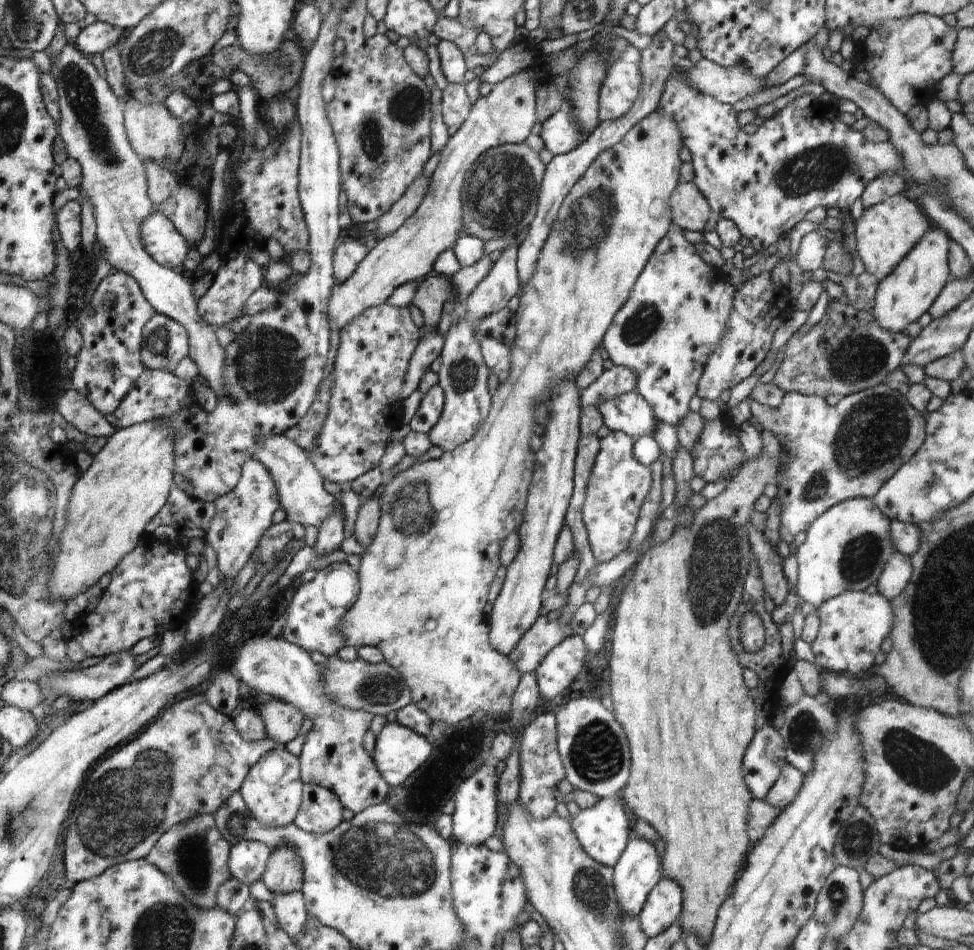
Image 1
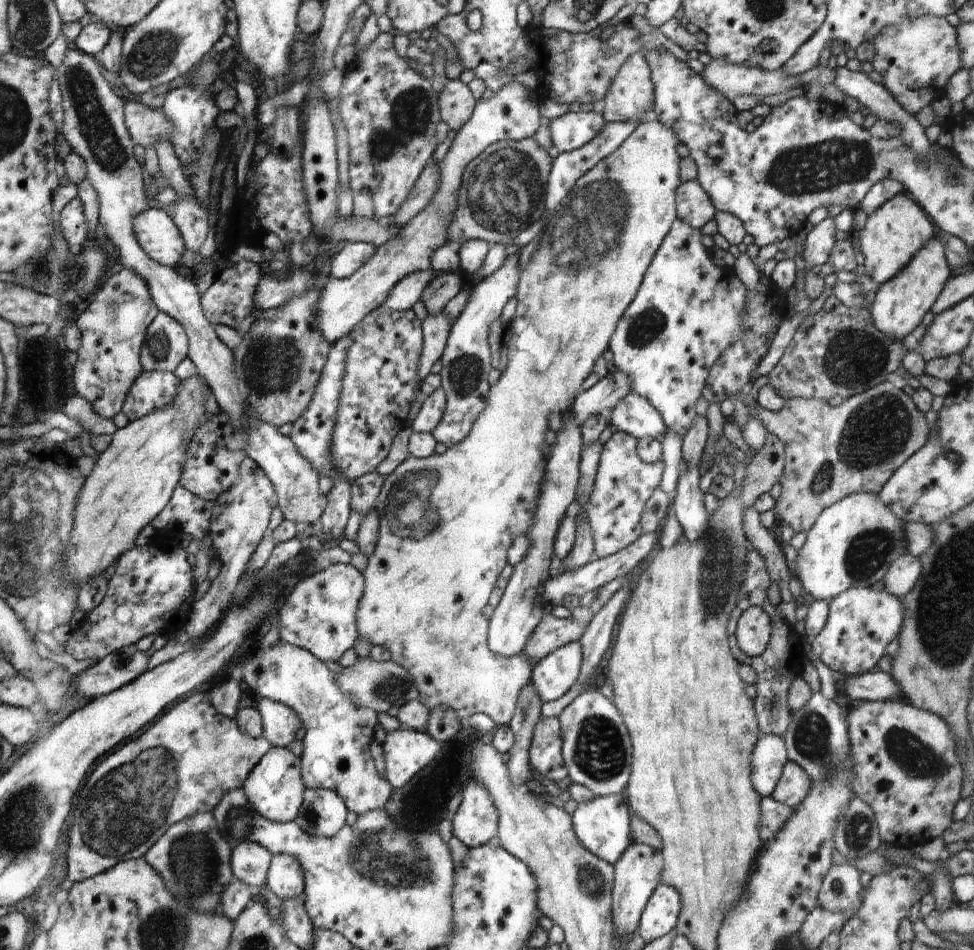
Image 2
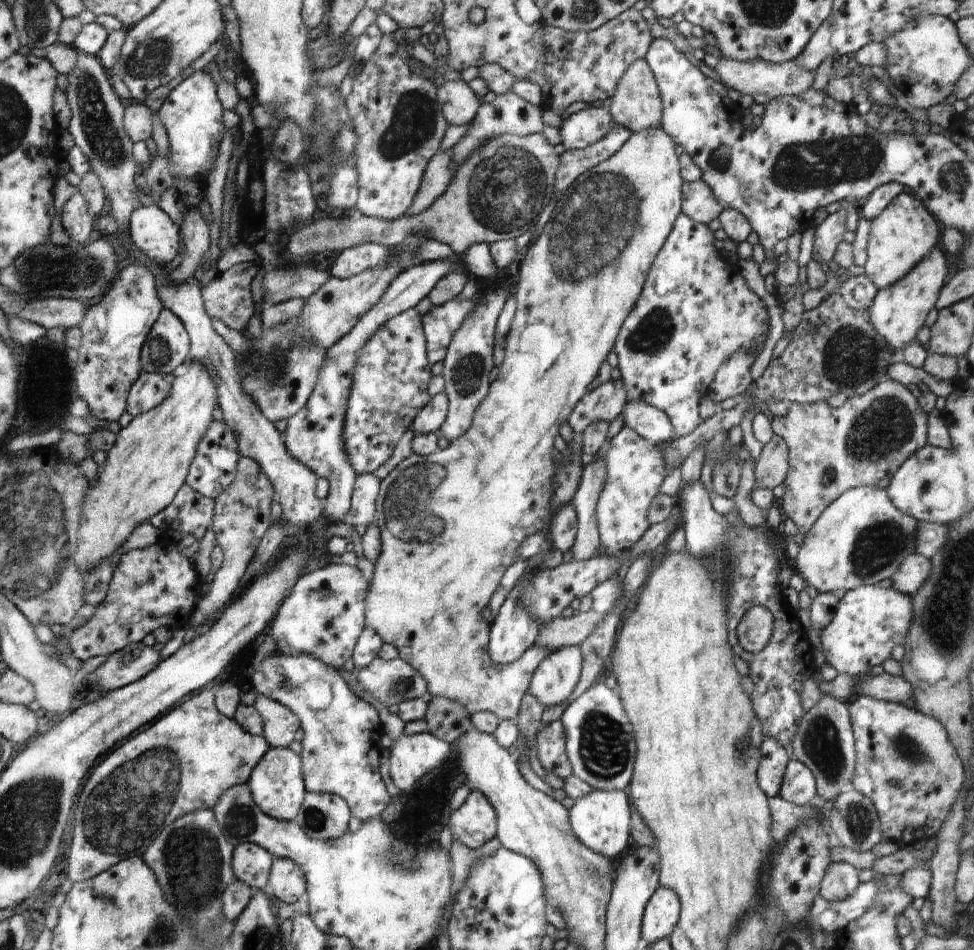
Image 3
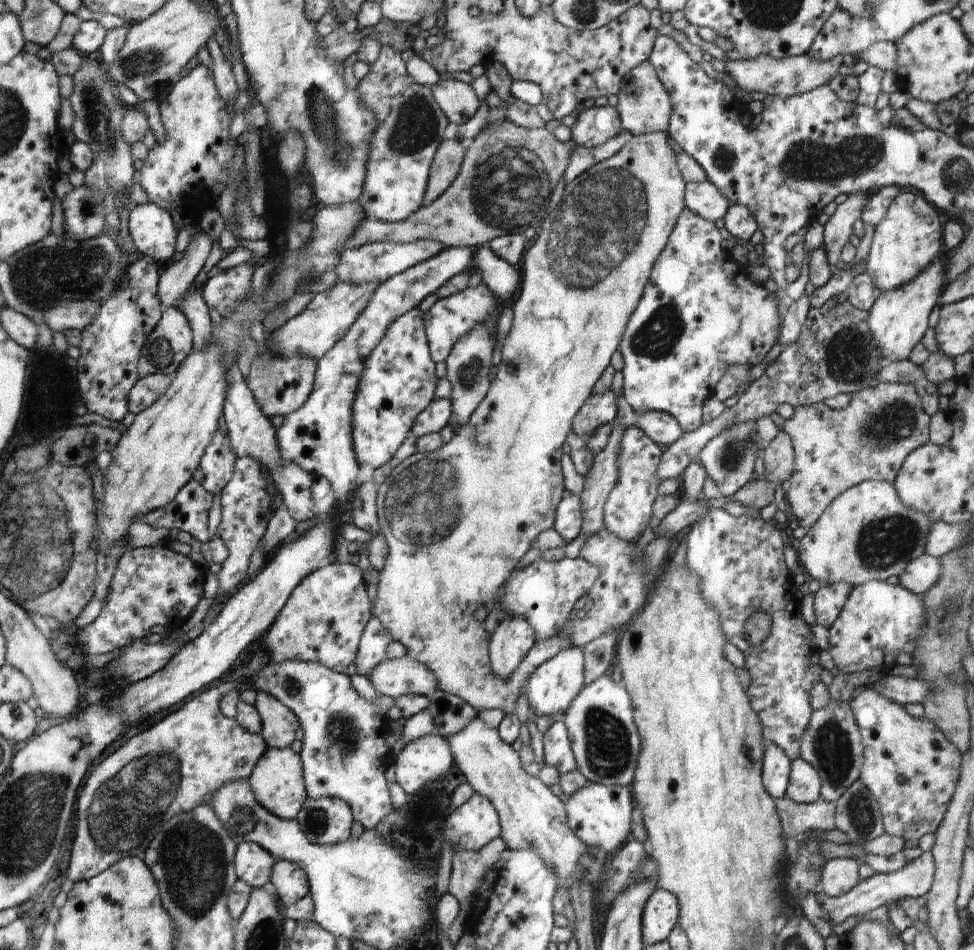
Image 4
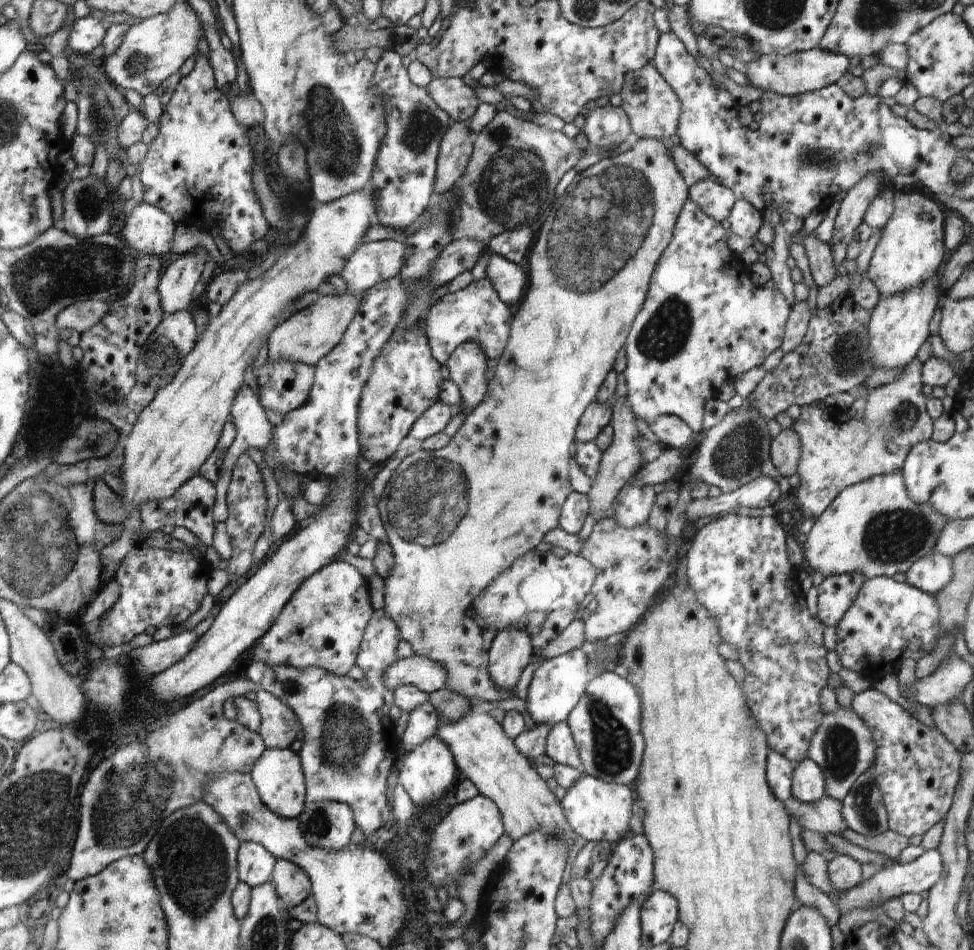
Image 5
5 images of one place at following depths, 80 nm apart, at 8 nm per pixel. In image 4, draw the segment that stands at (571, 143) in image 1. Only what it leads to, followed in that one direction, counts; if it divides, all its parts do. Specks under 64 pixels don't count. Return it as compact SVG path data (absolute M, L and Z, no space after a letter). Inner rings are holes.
M587 104L578 113L572 132L571 140L585 148L595 148L608 140L612 140L622 130L620 114L612 106L597 108L595 105Z

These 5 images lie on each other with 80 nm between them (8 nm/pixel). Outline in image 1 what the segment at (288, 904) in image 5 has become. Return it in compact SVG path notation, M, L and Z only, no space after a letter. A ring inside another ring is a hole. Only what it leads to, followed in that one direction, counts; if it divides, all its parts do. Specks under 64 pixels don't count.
M280 845L271 851L262 882L274 894L301 890L303 862L292 845Z

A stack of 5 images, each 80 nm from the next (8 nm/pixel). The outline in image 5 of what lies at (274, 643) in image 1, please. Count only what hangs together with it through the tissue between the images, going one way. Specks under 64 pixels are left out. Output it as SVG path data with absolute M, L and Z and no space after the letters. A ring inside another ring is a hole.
M383 609L376 610L367 625L363 636L362 650L359 652L359 663L366 674L364 688L348 676L336 676L322 668L294 668L292 666L267 666L264 678L259 687L279 697L284 704L294 710L303 722L304 739L299 757L303 765L303 774L307 781L306 804L318 802L340 802L348 804L356 816L356 828L368 837L386 823L394 822L392 816L392 788L388 788L388 777L394 766L399 764L396 754L394 730L397 724L384 711L384 670L398 660L398 644L402 636L396 622Z

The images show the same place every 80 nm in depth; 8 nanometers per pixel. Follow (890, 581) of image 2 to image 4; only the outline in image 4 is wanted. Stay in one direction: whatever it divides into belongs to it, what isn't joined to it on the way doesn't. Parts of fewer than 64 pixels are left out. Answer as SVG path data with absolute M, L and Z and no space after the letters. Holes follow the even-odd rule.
M924 553L908 564L905 572L900 576L900 585L923 597L936 584L940 572L942 572L940 558Z

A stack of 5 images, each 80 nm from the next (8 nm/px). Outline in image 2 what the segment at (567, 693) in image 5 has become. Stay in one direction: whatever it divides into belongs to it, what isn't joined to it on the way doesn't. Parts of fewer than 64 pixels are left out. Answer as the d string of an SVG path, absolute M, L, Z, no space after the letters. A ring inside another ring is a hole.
M578 640L557 648L533 666L531 682L544 703L558 700L574 686L582 659L582 645Z

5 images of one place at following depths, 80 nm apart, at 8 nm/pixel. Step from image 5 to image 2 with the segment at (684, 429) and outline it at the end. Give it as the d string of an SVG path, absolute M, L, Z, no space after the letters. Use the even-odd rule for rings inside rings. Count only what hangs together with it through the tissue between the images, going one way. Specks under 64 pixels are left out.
M628 393L619 400L609 416L609 424L637 439L660 439L668 430L660 413L641 396Z

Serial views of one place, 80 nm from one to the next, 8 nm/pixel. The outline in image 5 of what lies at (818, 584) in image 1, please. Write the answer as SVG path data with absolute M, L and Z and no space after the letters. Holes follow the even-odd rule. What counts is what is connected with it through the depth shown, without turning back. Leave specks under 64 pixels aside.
M894 472L894 474L882 474L882 476L874 476L869 480L848 486L844 488L836 499L826 508L826 511L814 522L814 526L812 526L812 530L808 534L808 538L806 541L801 544L802 554L805 558L805 568L809 571L820 572L824 578L826 576L832 576L832 574L852 574L852 572L858 572L858 574L862 574L866 580L870 578L875 578L878 576L886 576L886 577L894 577L898 572L901 574L905 574L910 570L912 564L915 564L920 558L924 558L924 556L928 556L928 554L934 553L934 544L936 544L936 540L938 540L938 536L942 534L942 530L946 528L946 524L948 524L950 520L944 516L944 514L940 514L940 512L936 512L936 508L931 508L929 505L919 504L918 502L914 502L910 496L908 496L908 492L906 492L906 484L904 484L904 476L902 476L902 472Z

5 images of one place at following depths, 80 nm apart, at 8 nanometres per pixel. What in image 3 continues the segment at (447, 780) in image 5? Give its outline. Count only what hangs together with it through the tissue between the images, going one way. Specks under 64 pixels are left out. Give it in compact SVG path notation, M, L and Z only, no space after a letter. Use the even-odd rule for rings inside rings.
M428 732L402 733L390 750L390 776L400 792L410 790L416 780L440 766L448 756L448 743Z

